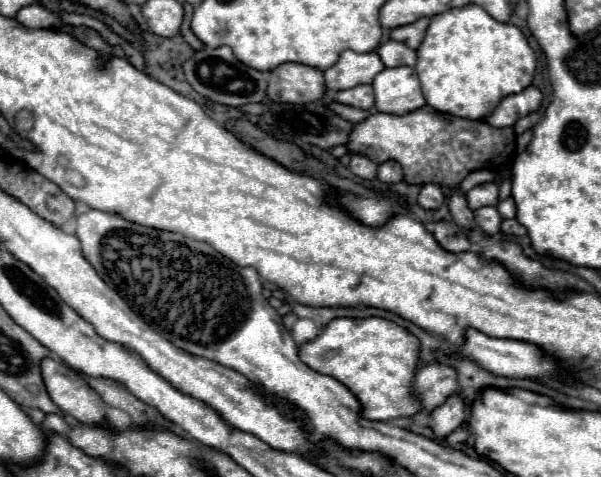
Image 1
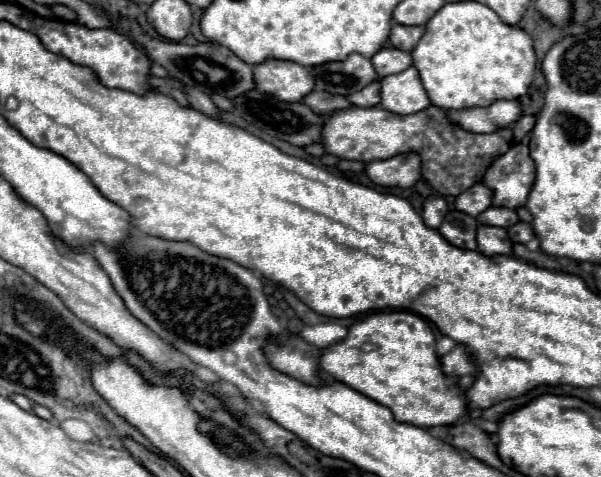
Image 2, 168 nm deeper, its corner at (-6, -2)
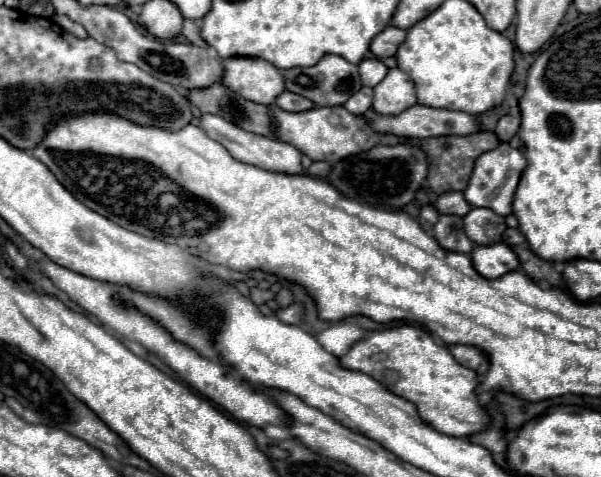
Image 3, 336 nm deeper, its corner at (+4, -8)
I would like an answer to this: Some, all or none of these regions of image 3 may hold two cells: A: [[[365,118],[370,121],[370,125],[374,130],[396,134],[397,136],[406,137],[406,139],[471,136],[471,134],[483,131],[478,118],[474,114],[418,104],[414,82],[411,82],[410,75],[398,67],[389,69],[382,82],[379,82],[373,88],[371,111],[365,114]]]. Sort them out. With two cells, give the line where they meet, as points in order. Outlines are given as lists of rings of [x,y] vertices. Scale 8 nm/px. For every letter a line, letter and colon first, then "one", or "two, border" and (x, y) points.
A: two, border (416, 104), (404, 109), (396, 116), (383, 116), (380, 113), (371, 111)

